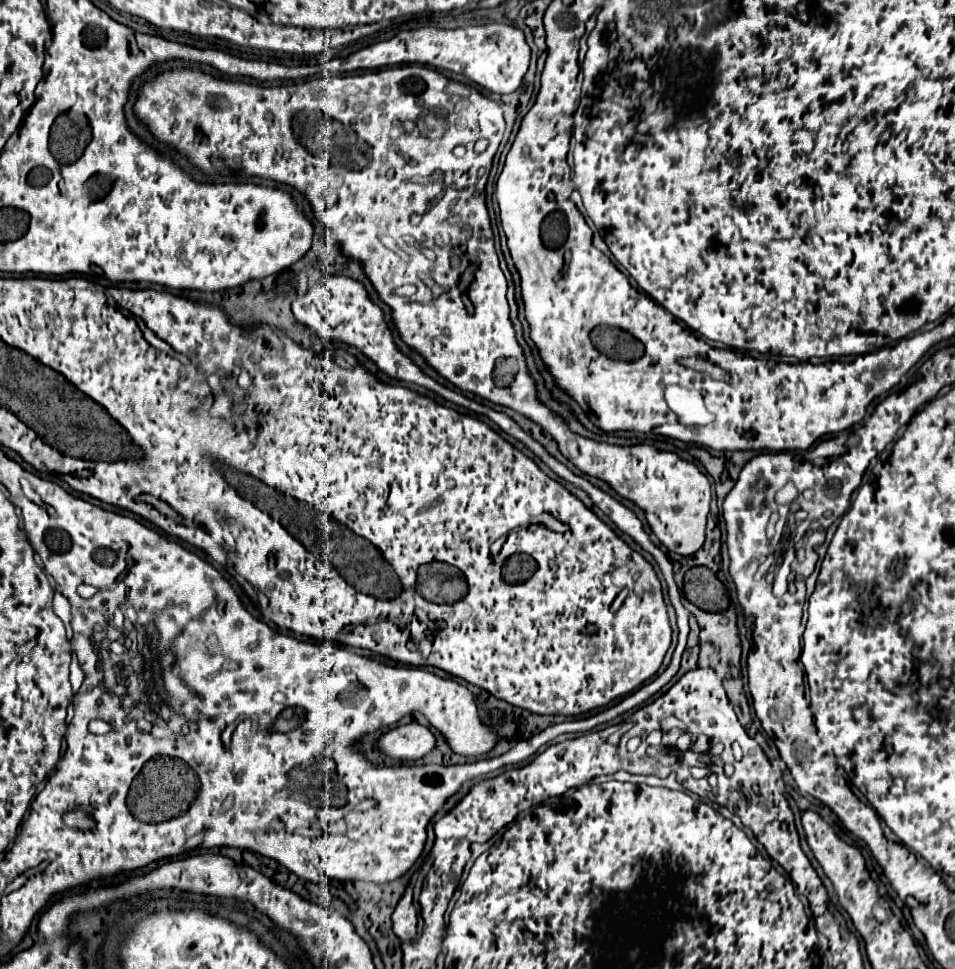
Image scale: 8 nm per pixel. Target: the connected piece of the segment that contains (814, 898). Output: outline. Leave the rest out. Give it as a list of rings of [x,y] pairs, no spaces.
[[[824,886],[818,888],[816,894],[812,892],[812,894],[806,894],[806,896],[810,898],[809,906],[813,916],[820,916],[828,910],[829,897],[826,894],[826,890],[824,890]]]

